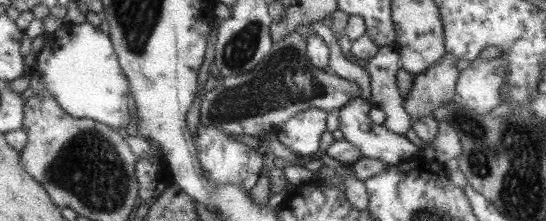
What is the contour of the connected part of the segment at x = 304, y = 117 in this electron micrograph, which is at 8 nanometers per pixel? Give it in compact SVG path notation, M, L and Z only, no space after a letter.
M308 109L294 115L273 133L280 143L304 158L315 157L320 147L322 133L326 131L327 113L322 109Z

